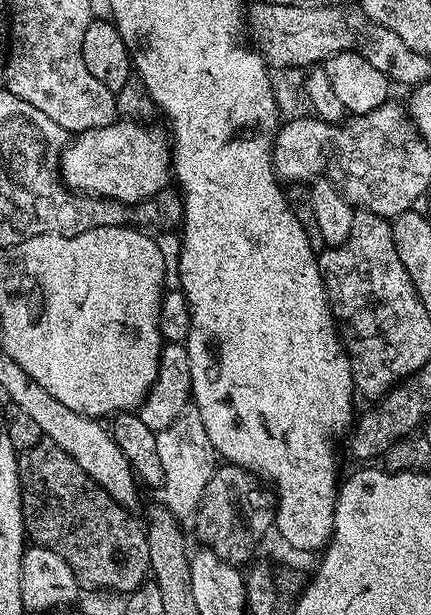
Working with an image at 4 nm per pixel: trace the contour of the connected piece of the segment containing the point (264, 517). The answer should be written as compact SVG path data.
M217 465L214 476L210 476L210 484L206 484L206 492L202 492L202 500L196 509L194 523L196 522L196 534L200 537L199 545L203 549L214 552L214 556L222 556L222 560L240 568L249 561L247 558L255 552L256 545L264 538L264 533L273 529L274 514L268 508L258 508L258 512L254 512L252 518L234 514L232 498L228 498L228 492L232 490L230 484L232 484L232 465Z

